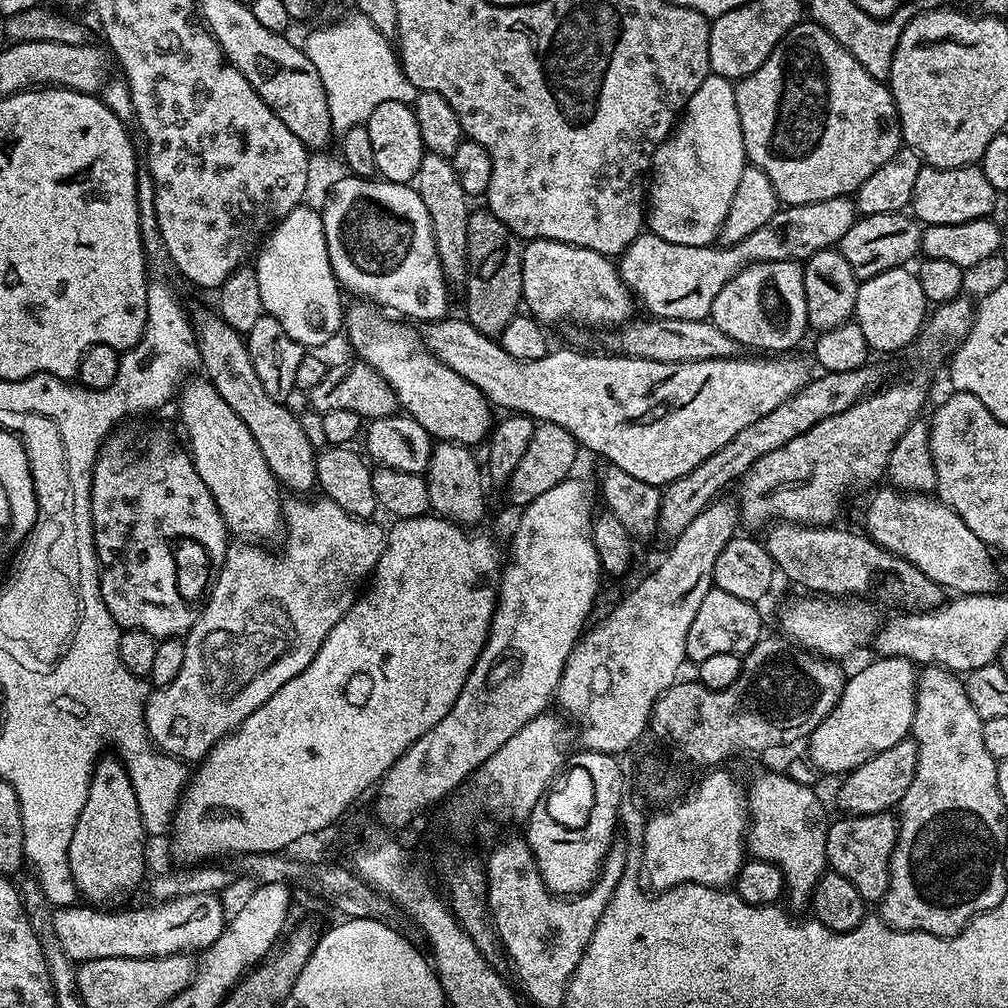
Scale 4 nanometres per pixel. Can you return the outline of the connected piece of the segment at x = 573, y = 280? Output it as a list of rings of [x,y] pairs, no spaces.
[[[530,240],[523,245],[520,261],[523,307],[545,325],[573,320],[588,328],[616,330],[633,319],[637,301],[609,257],[566,242]]]

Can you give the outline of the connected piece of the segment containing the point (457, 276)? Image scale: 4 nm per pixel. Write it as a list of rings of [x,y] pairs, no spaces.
[[[425,151],[422,166],[418,166],[414,187],[422,202],[426,202],[426,214],[430,214],[430,222],[434,230],[434,246],[438,250],[442,274],[449,285],[462,286],[468,277],[470,197],[462,190],[462,182],[458,182],[458,174],[454,174],[451,159]]]

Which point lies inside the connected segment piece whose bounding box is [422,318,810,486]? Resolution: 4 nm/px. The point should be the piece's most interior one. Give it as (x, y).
(656, 420)

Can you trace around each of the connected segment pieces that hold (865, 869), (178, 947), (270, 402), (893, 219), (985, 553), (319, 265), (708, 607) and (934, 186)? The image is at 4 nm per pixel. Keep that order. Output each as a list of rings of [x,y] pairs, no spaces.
[[[891,811],[865,816],[844,814],[841,817],[841,820],[833,819],[828,825],[828,868],[848,879],[858,889],[858,894],[862,894],[865,902],[879,902],[888,889],[890,858],[896,845],[897,817]]]
[[[203,892],[202,894],[186,894],[185,896],[176,896],[172,900],[153,903],[153,908],[138,908],[134,912],[108,912],[112,910],[97,910],[92,906],[80,908],[79,903],[71,904],[68,908],[56,908],[50,916],[50,932],[55,940],[62,946],[62,950],[69,956],[73,962],[83,962],[85,960],[97,960],[98,958],[150,958],[151,956],[178,956],[181,954],[194,954],[199,950],[209,948],[216,939],[224,933],[226,923],[226,912],[224,916],[224,904],[220,901],[221,897],[214,892]]]
[[[215,311],[200,312],[194,316],[196,345],[200,351],[200,363],[203,375],[208,383],[218,390],[218,394],[226,401],[226,406],[246,422],[250,434],[254,434],[254,442],[258,442],[258,450],[262,450],[262,458],[266,458],[266,466],[275,474],[277,481],[285,489],[292,489],[296,494],[308,494],[311,488],[317,487],[316,454],[312,448],[312,440],[300,420],[287,407],[287,403],[270,398],[254,371],[254,362],[250,362],[250,354],[245,337],[235,332],[230,325]]]
[[[904,212],[860,216],[840,239],[838,250],[850,262],[857,280],[863,282],[874,274],[882,274],[891,268],[907,265],[915,252],[921,251],[922,228],[911,215]]]
[[[891,486],[880,487],[877,487],[877,492],[869,498],[868,509],[864,512],[863,531],[874,543],[918,566],[918,570],[922,570],[926,578],[938,582],[945,590],[953,588],[953,593],[961,596],[991,596],[1001,591],[1000,572],[992,561],[993,553],[987,544],[980,541],[978,534],[974,534],[974,530],[970,530],[970,526],[966,526],[966,522],[962,522],[958,514],[954,514],[954,510],[947,508],[932,494],[909,494]]]
[[[301,206],[290,210],[290,214],[263,237],[255,256],[258,294],[262,296],[265,313],[276,319],[294,342],[316,350],[336,331],[341,331],[346,308],[343,303],[340,305],[342,289],[330,266],[326,234],[317,209]]]
[[[713,587],[702,598],[694,622],[690,622],[690,634],[686,634],[686,657],[689,661],[699,662],[710,658],[710,654],[735,654],[743,657],[762,639],[760,632],[760,612],[751,600],[734,598],[726,590]]]
[[[922,166],[914,182],[910,212],[921,225],[974,222],[993,215],[998,193],[986,182],[986,174],[978,166],[966,168],[929,168]]]

